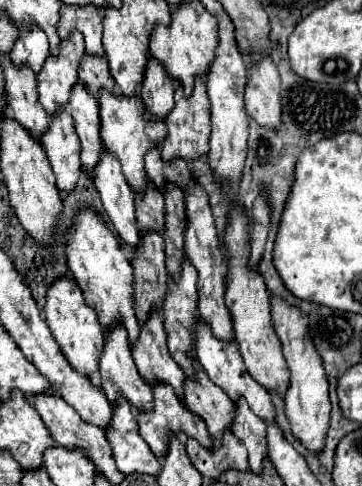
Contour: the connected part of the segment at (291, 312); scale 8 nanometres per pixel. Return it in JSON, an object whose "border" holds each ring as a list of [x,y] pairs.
{"border":[[[271,297],[271,313],[273,313],[273,327],[283,343],[283,355],[291,371],[289,387],[285,393],[285,413],[291,423],[291,431],[309,451],[319,451],[323,447],[329,429],[329,413],[331,413],[327,391],[329,383],[323,371],[321,357],[313,349],[309,337],[305,337],[305,315],[299,309],[285,305],[285,301],[277,301],[277,297]]]}

